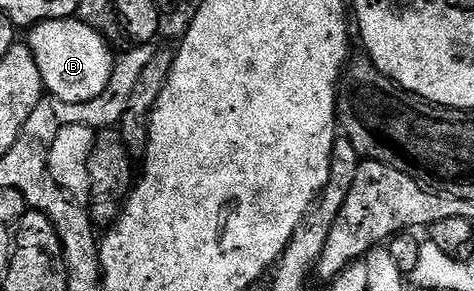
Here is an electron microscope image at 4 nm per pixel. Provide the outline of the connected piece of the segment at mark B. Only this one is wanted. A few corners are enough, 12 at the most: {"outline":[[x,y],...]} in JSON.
{"outline":[[78,18],[34,24],[28,49],[47,95],[108,89],[109,41]]}

